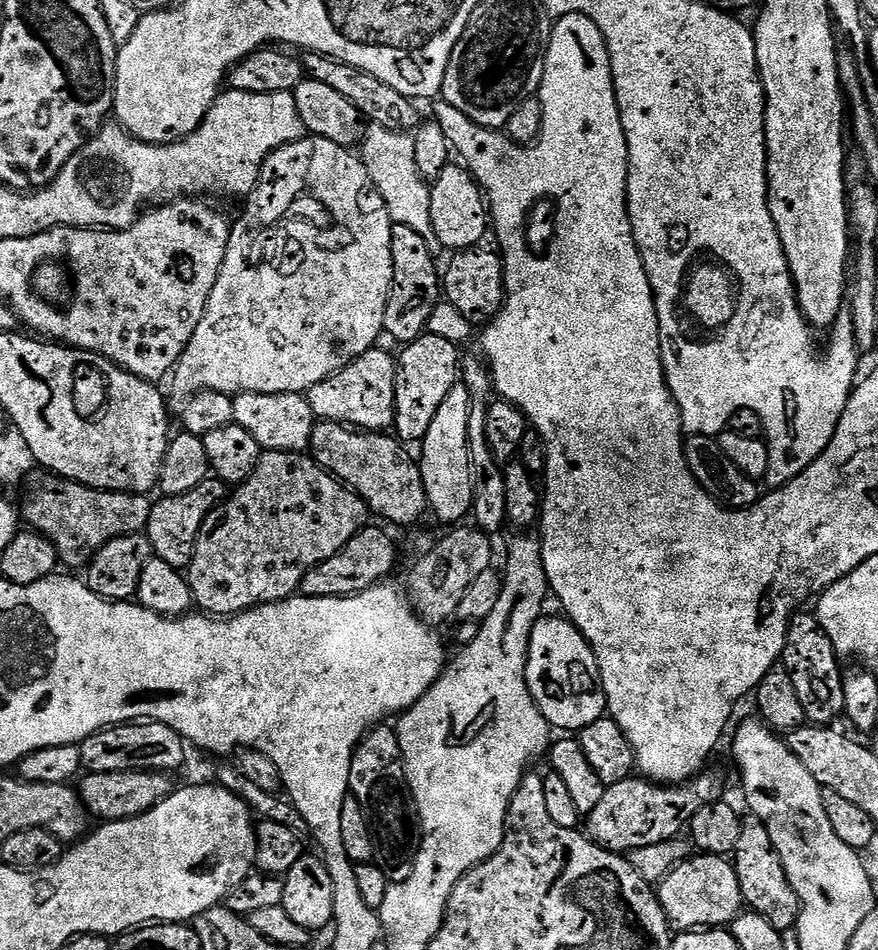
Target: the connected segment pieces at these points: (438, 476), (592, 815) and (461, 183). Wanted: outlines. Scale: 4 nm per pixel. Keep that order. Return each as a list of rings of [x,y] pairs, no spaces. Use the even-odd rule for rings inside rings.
[[[458,382],[446,394],[446,402],[438,406],[438,414],[434,414],[434,422],[430,422],[430,430],[426,430],[418,463],[424,489],[428,495],[428,506],[431,515],[436,515],[442,523],[447,526],[456,526],[461,523],[463,516],[467,517],[472,510],[472,475],[470,466],[472,465],[472,456],[468,452],[468,423],[472,413],[472,396],[468,392],[468,387],[463,382]]]
[[[711,770],[703,771],[679,786],[665,786],[647,778],[636,779],[607,785],[598,806],[587,812],[583,821],[582,828],[588,839],[608,852],[627,854],[642,846],[677,839],[702,806],[713,804],[725,795],[723,778]]]
[[[450,162],[436,180],[431,181],[430,211],[434,234],[444,250],[474,248],[481,243],[484,235],[490,232],[490,208],[471,172],[463,163]]]

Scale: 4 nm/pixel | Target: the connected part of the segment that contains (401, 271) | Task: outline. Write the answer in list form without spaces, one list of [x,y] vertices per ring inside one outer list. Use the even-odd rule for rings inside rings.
[[[392,225],[392,296],[386,302],[384,332],[392,335],[400,346],[413,344],[427,329],[430,314],[434,314],[442,300],[442,272],[437,257],[432,256],[430,246],[417,231],[409,226]]]

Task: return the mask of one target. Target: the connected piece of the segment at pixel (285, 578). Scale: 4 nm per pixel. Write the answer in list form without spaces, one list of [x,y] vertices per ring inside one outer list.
[[[265,451],[254,474],[250,474],[250,478],[233,492],[236,493],[233,496],[231,493],[220,507],[209,514],[206,522],[202,522],[192,561],[186,569],[193,605],[213,618],[236,616],[259,604],[272,604],[297,595],[302,578],[306,578],[308,571],[338,554],[338,550],[358,535],[370,519],[363,498],[324,471],[311,455],[298,452]]]

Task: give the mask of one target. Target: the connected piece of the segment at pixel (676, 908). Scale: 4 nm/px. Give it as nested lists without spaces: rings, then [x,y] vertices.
[[[693,854],[658,885],[660,905],[669,924],[676,930],[699,930],[731,925],[745,907],[736,865],[731,859]]]

